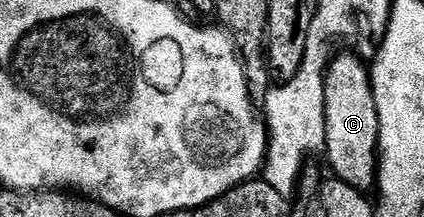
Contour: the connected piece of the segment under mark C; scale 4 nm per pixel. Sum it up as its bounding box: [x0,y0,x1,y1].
[323,52,379,192]

